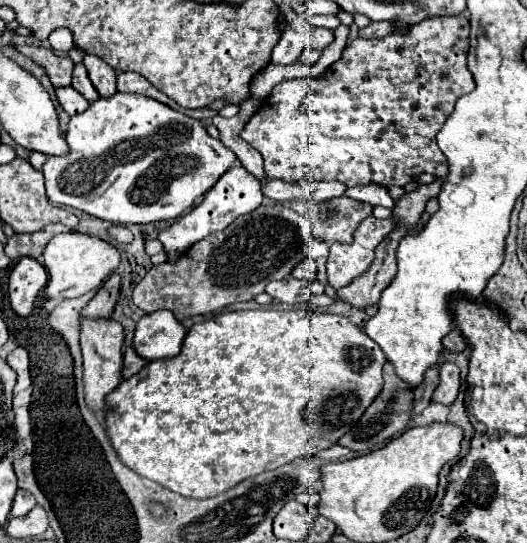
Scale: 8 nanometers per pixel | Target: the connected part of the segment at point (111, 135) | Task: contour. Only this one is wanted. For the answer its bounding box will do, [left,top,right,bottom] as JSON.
[42,92,236,224]

